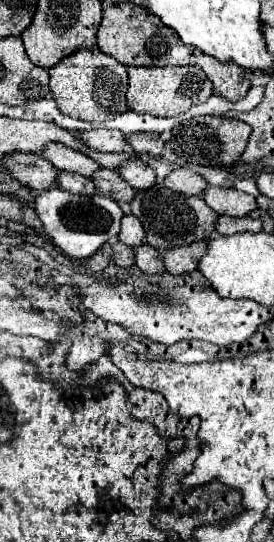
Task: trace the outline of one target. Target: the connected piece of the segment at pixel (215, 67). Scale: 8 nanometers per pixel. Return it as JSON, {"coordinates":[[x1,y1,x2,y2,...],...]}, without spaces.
{"coordinates":[[197,53,197,65,205,71,209,81,213,83,213,89,225,97,227,101,239,101,249,91,249,81,245,77,245,71,239,69,239,65,221,65,221,61,213,61,213,57,205,57,205,53]]}

